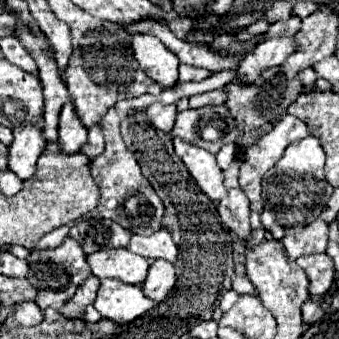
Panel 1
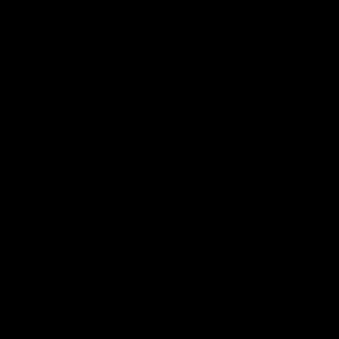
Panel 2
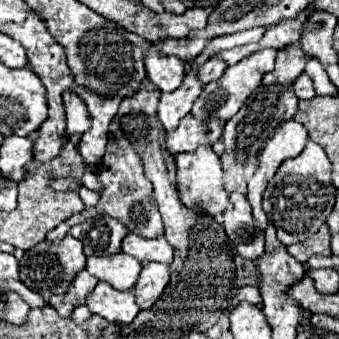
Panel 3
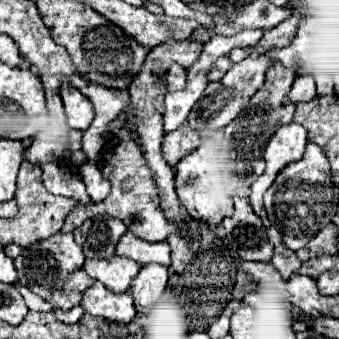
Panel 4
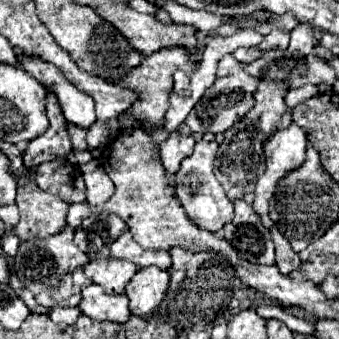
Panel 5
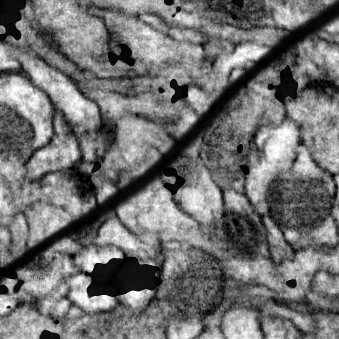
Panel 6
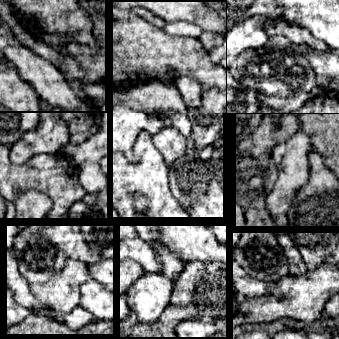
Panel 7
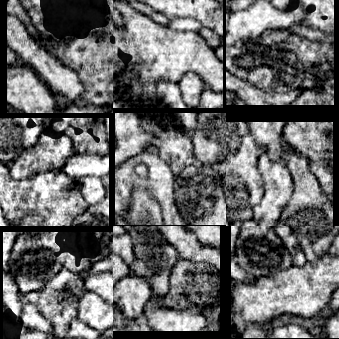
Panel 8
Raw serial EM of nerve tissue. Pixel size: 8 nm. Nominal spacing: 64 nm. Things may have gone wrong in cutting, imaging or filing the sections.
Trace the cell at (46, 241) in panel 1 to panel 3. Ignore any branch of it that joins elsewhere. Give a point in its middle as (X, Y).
(128, 195)

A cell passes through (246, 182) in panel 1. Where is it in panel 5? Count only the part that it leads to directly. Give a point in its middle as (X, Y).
(286, 151)

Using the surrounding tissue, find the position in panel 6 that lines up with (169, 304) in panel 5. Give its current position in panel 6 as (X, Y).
(161, 294)

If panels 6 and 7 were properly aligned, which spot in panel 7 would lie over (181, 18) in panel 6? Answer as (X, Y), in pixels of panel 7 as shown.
(174, 11)

